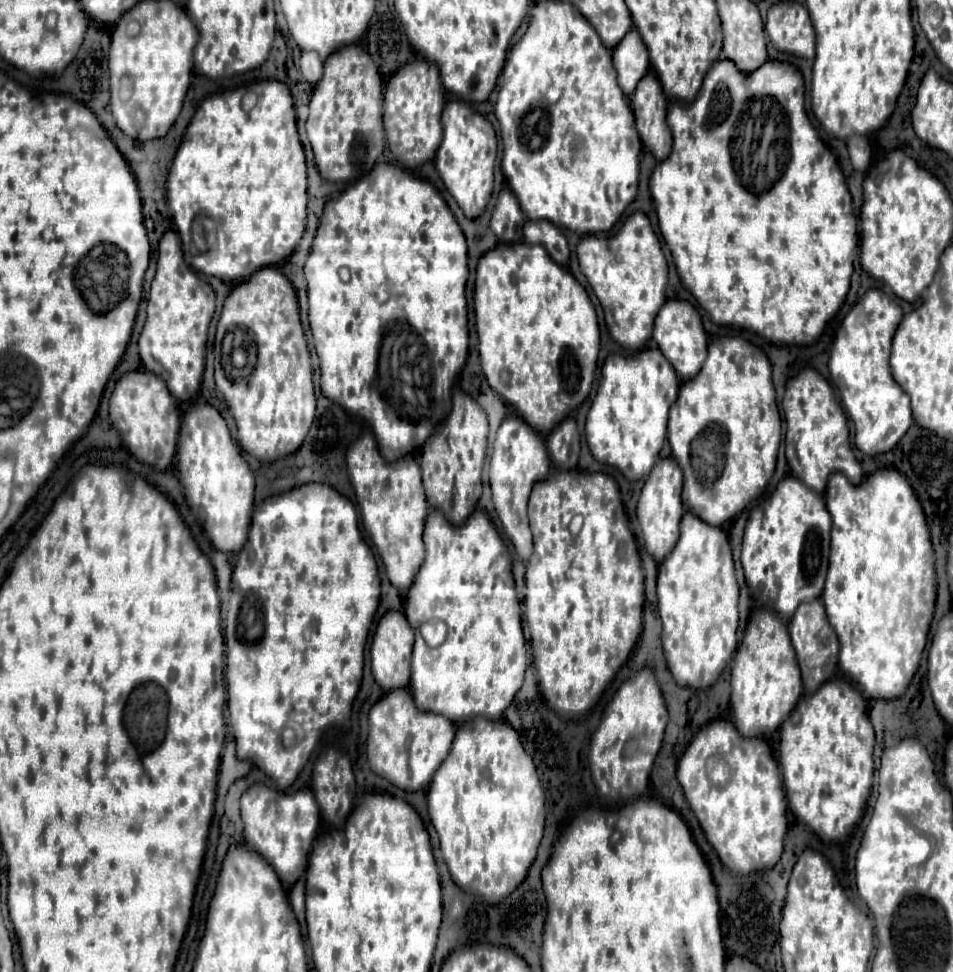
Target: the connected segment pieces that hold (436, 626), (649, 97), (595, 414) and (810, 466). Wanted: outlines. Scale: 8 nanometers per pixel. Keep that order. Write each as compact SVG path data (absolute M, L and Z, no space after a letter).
M425 623L421 625L421 635L429 641L429 645L439 645L445 641L445 625L443 623Z
M647 71L637 83L631 95L631 107L643 147L649 149L657 161L665 159L671 151L673 135L667 125L667 97L661 93L661 83L653 71Z
M643 349L633 359L609 355L601 369L599 389L587 413L585 435L601 463L623 471L627 479L649 475L667 435L667 413L679 393L679 377L659 349Z
M807 367L799 375L791 377L785 385L785 397L781 405L787 423L785 455L789 469L797 479L817 493L825 491L827 477L833 471L845 473L851 483L859 483L863 479L863 469L851 451L847 417L835 399L833 387L817 369Z

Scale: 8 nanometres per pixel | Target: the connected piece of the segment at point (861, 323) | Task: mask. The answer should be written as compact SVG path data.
M869 289L841 321L829 357L831 381L855 423L855 445L867 455L893 449L913 423L909 395L889 373L891 341L901 317L901 307L883 289Z

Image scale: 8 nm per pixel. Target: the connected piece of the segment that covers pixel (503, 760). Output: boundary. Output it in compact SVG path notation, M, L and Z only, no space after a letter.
M469 717L457 725L449 755L427 793L429 817L439 833L453 881L495 905L527 875L545 827L545 793L531 755L505 721Z

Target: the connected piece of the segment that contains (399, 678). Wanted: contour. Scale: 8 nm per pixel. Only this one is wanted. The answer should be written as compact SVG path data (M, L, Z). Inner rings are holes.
M387 611L375 629L373 641L371 641L371 671L375 681L385 689L397 689L409 685L409 667L411 667L411 651L413 651L413 639L415 629L405 621L405 615L401 611Z

